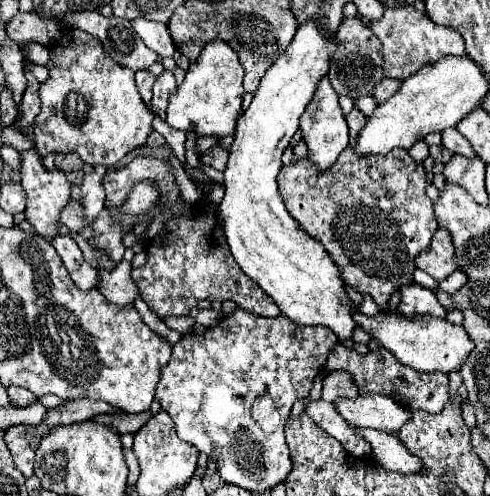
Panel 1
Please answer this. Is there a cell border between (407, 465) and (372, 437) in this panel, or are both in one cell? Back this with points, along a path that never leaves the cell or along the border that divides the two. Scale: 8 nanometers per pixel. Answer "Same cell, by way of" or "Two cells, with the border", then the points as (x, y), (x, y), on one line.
Same cell, by way of (394, 449)

